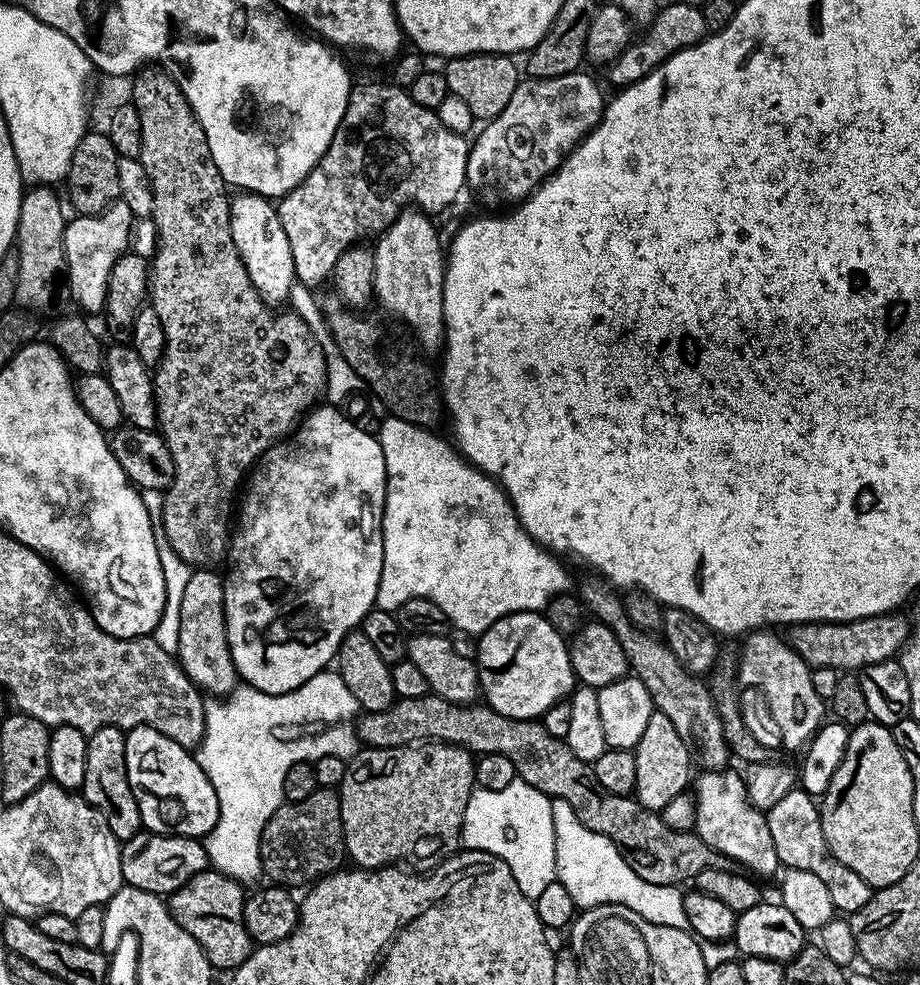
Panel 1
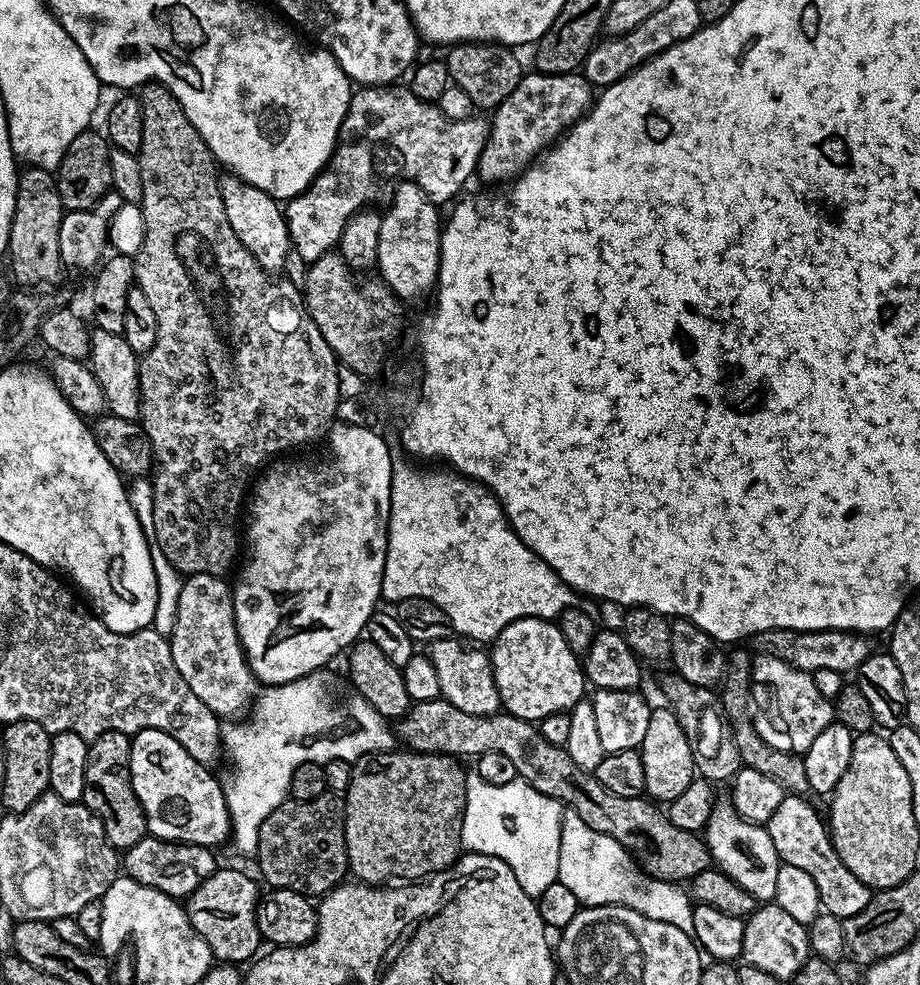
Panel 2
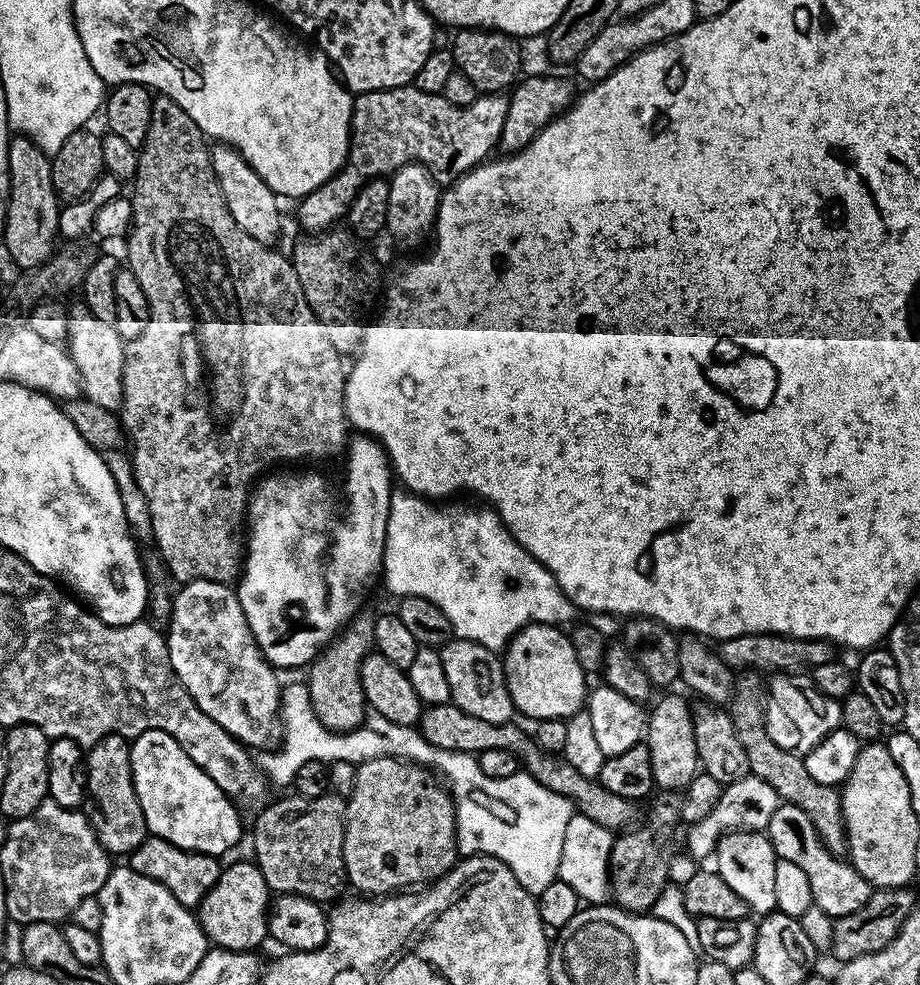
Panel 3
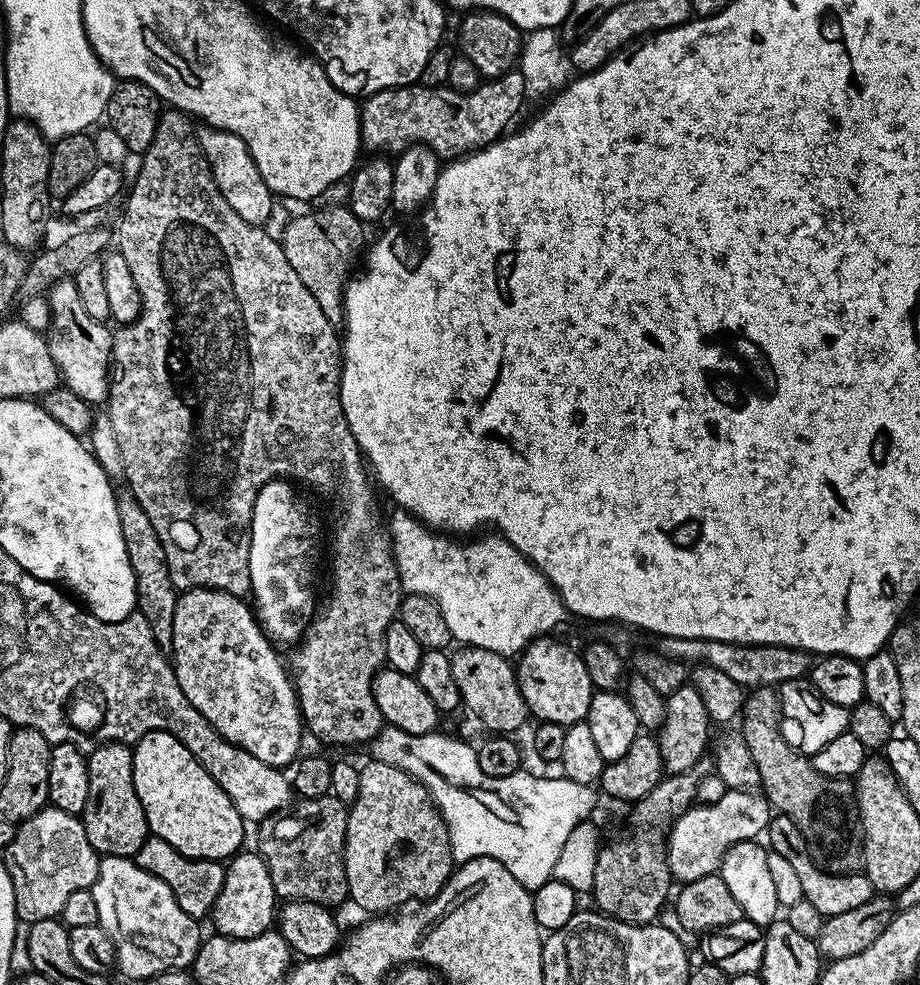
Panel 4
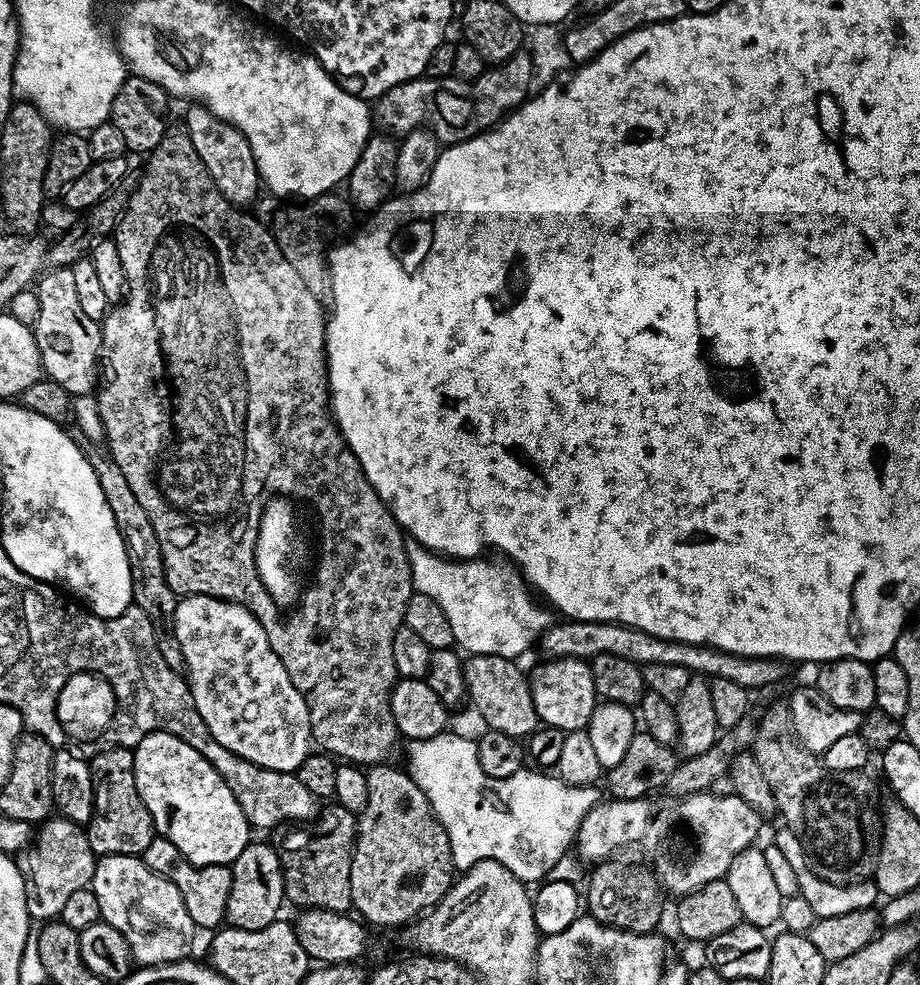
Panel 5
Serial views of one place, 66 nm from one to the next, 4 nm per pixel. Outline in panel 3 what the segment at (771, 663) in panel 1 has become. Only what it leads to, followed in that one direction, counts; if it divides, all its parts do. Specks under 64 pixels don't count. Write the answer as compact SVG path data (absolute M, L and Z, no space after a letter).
M773 675L766 684L766 719L770 738L774 738L782 750L803 758L822 742L822 738L826 738L828 732L841 727L840 705L841 701L823 696L816 689L811 675Z

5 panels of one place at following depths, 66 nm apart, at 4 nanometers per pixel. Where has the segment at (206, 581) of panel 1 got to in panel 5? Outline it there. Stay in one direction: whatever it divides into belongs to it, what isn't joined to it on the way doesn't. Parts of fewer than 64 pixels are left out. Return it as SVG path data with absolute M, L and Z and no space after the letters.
M186 596L176 601L174 634L178 638L178 646L184 659L183 671L186 673L188 693L191 694L192 701L202 718L202 722L208 727L214 739L222 746L226 746L226 750L230 750L236 756L241 756L250 762L254 762L260 768L274 770L275 772L295 773L299 764L310 755L310 741L312 740L310 714L308 713L304 696L294 686L294 682L290 682L290 674L286 674L286 666L282 666L278 654L274 654L274 650L268 641L266 630L260 625L260 620L257 616L245 605L235 604L232 600L222 600L218 596Z

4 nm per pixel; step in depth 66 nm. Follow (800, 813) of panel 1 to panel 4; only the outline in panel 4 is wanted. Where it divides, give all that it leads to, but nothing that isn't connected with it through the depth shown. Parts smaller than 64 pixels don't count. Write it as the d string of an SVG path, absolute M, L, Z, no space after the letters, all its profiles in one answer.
M773 815L766 829L767 836L769 840L767 843L770 845L771 851L782 854L782 858L786 858L786 862L790 862L790 866L794 866L798 878L802 878L804 899L810 902L810 906L815 906L824 917L846 914L846 910L854 910L873 899L874 889L867 876L863 874L833 874L825 872L823 868L819 867L802 830L798 830L796 823L788 816Z

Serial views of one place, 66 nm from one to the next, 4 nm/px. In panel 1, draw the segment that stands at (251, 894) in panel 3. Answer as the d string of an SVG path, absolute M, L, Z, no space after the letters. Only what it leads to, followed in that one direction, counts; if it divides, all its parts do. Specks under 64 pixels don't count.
M205 870L194 874L194 878L190 878L190 882L186 882L177 892L171 893L167 897L166 903L174 922L178 922L178 926L182 926L182 930L186 930L186 934L190 934L190 938L194 938L198 942L198 946L202 946L202 950L208 961L212 963L213 969L238 969L254 951L254 942L246 930L246 922L244 921L244 901L246 899L244 888L245 885L239 880L215 870Z

